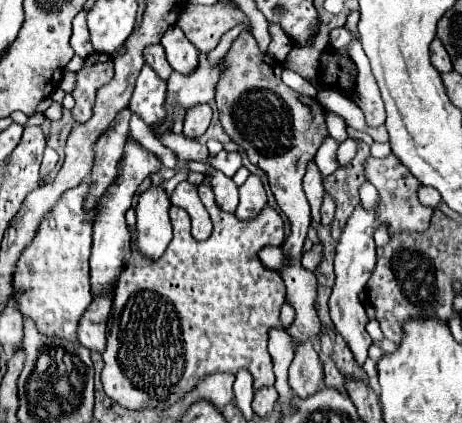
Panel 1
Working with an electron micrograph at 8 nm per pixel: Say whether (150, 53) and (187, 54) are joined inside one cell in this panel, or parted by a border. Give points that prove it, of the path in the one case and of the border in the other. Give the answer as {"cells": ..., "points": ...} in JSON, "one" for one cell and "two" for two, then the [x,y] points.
{"cells":"two","points":[[160,44],[164,47],[164,52],[166,53],[168,64],[174,70]]}

